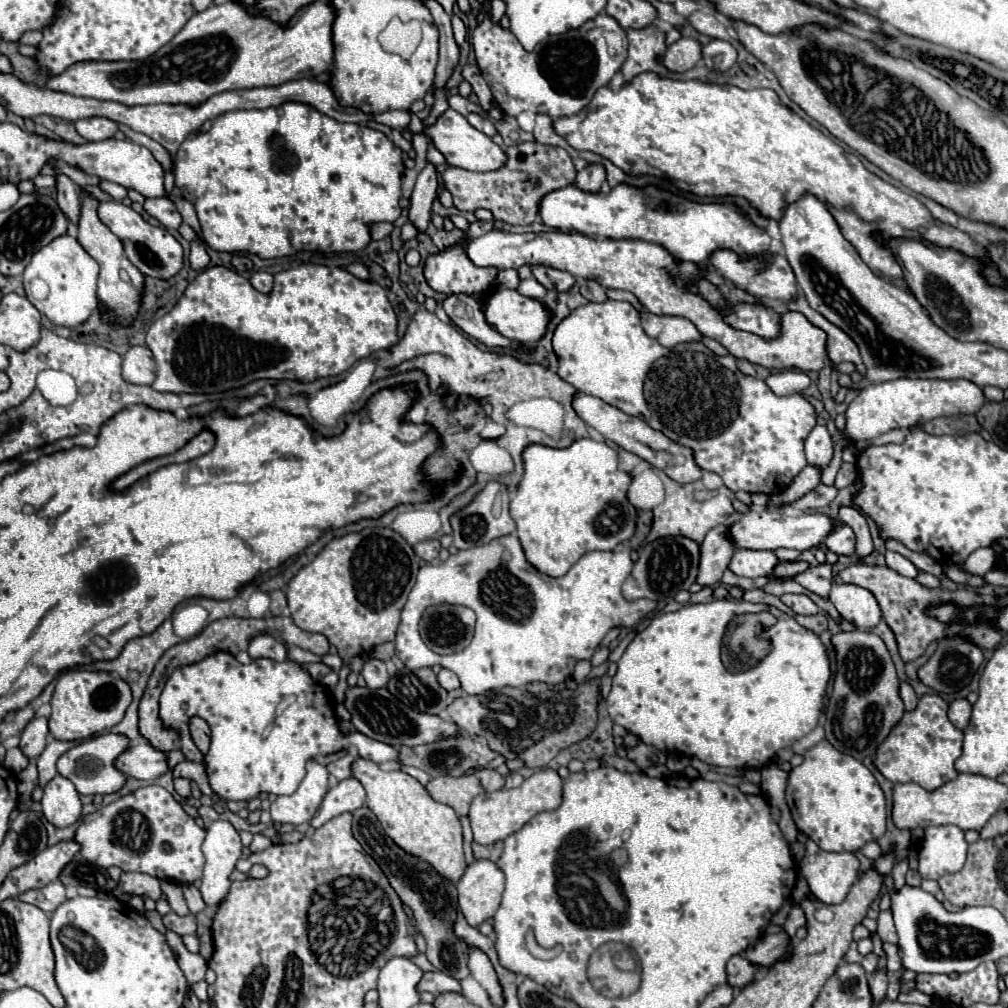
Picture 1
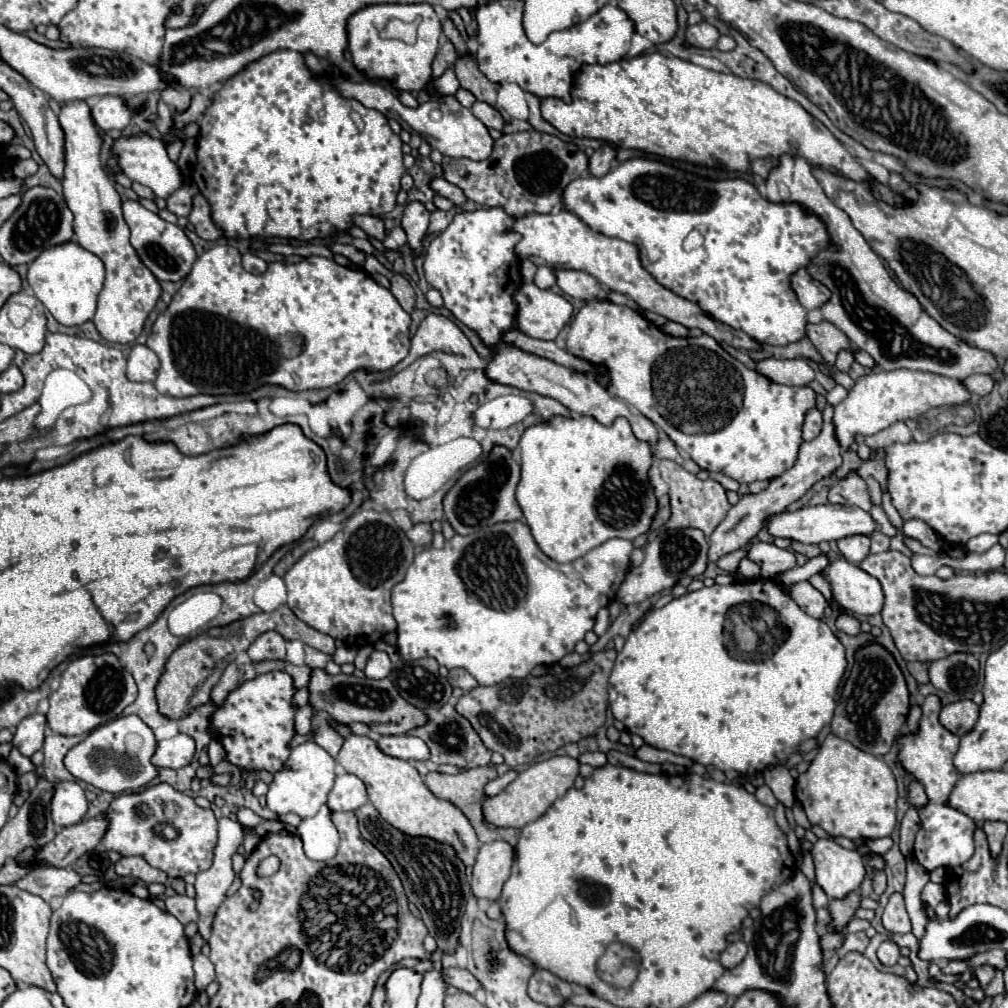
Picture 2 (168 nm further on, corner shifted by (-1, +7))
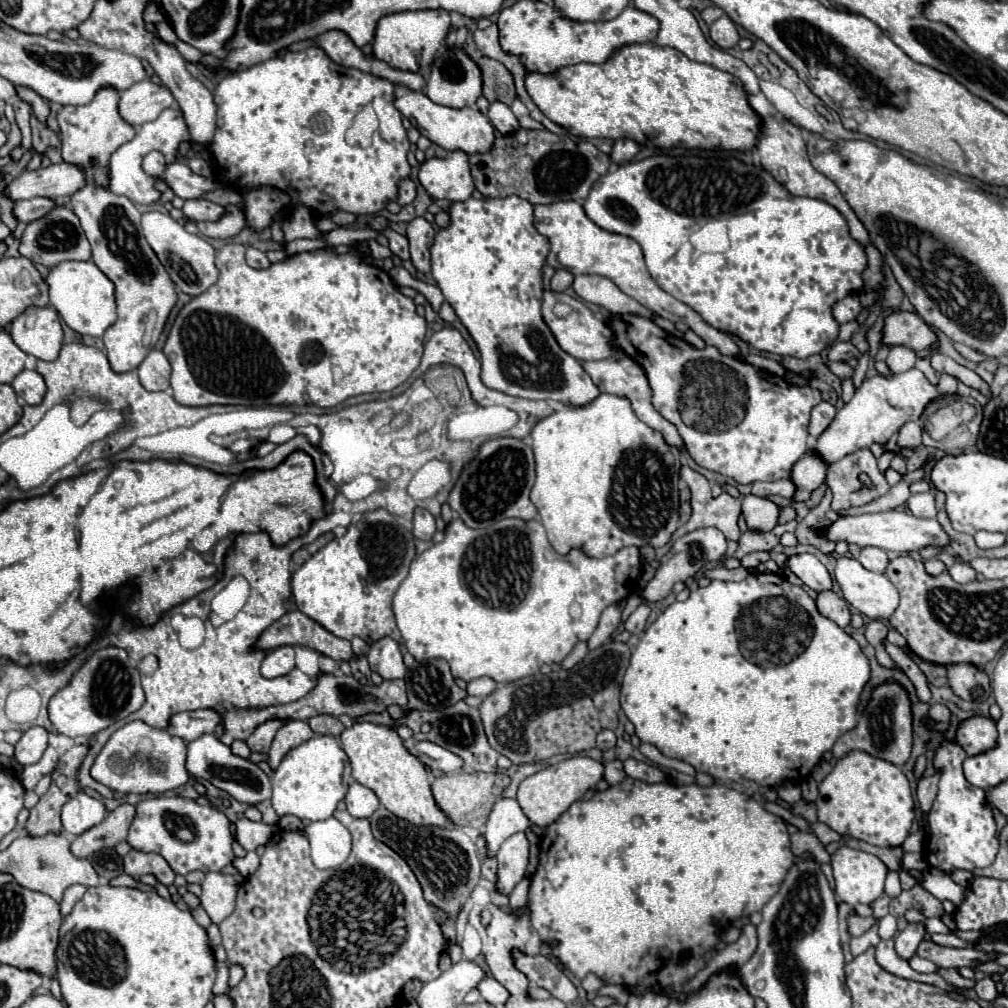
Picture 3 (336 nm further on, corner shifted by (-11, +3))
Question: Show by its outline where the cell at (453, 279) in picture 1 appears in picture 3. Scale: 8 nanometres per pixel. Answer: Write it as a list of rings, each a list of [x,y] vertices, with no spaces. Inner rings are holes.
[[[507,196],[507,198],[467,198],[463,202],[453,202],[449,206],[449,218],[451,218],[451,224],[447,228],[441,228],[435,238],[433,238],[433,244],[431,244],[431,274],[437,282],[437,286],[441,288],[443,296],[445,296],[445,302],[451,304],[451,308],[455,310],[457,318],[465,324],[465,328],[469,330],[471,338],[475,340],[477,348],[481,350],[481,382],[491,388],[491,390],[499,390],[503,394],[509,394],[509,396],[519,396],[519,398],[531,398],[531,400],[545,400],[545,398],[551,398],[551,400],[557,400],[557,402],[563,402],[563,404],[587,404],[587,400],[593,400],[599,390],[595,388],[593,380],[589,378],[589,374],[583,370],[581,362],[577,358],[573,358],[571,354],[563,352],[553,336],[553,332],[549,330],[549,326],[545,324],[543,316],[541,316],[541,298],[543,298],[543,284],[541,284],[541,272],[543,272],[543,266],[545,266],[545,260],[547,260],[547,254],[549,254],[549,240],[539,234],[535,230],[535,224],[533,224],[533,204],[529,204],[527,200],[519,198],[519,196]]]

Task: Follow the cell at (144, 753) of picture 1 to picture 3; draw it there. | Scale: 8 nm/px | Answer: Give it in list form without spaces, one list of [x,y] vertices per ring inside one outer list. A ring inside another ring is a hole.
[[[213,734],[199,736],[199,740],[193,740],[191,744],[187,744],[187,770],[195,778],[209,780],[213,786],[217,786],[219,790],[227,792],[229,796],[233,796],[235,800],[245,802],[245,804],[259,804],[259,802],[271,798],[269,776],[257,764],[253,764],[251,760],[233,754],[231,746],[223,744]]]

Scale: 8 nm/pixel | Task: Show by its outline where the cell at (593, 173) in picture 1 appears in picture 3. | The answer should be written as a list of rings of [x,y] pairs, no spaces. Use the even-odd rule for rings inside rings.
[[[623,138],[623,140],[617,140],[617,142],[615,142],[613,152],[611,152],[611,160],[613,160],[615,164],[625,164],[625,162],[629,162],[635,154],[637,154],[637,142],[631,140],[631,138]]]

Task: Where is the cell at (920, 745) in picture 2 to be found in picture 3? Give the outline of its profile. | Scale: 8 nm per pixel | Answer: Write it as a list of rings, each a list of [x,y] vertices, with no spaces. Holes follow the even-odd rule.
[[[945,742],[937,748],[933,764],[937,770],[941,770],[941,778],[939,778],[939,794],[933,802],[933,808],[927,816],[929,822],[929,840],[925,844],[925,860],[929,862],[929,866],[941,870],[941,872],[953,872],[953,870],[967,870],[971,868],[971,872],[975,868],[985,868],[989,866],[999,850],[999,838],[997,838],[997,824],[993,818],[993,808],[991,804],[985,800],[985,790],[971,786],[965,776],[963,776],[963,768],[961,762],[967,758],[967,754],[963,752],[963,748],[959,748],[959,744],[955,742]]]

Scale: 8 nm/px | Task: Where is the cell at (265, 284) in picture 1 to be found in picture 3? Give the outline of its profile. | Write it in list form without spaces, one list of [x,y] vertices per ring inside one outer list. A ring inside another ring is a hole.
[[[249,246],[249,248],[247,248],[245,258],[247,258],[247,264],[249,264],[249,266],[253,266],[253,268],[267,268],[267,266],[271,264],[271,262],[269,262],[269,258],[265,256],[265,252],[261,252],[261,250],[253,248],[253,246]]]

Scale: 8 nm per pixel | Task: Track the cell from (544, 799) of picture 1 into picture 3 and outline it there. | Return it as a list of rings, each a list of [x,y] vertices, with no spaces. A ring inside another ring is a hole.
[[[573,756],[567,760],[561,760],[553,766],[547,766],[545,770],[525,778],[519,784],[519,792],[517,792],[517,802],[523,808],[523,812],[527,814],[527,818],[533,824],[539,826],[549,826],[553,824],[573,802],[581,800],[583,794],[593,788],[601,778],[603,778],[603,762],[597,762],[593,758],[587,756]]]

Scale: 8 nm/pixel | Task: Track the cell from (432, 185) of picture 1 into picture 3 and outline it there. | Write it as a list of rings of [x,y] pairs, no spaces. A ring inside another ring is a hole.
[[[413,218],[407,224],[407,240],[411,246],[411,262],[419,272],[431,270],[431,258],[429,258],[431,236],[435,236],[435,230],[425,218]]]

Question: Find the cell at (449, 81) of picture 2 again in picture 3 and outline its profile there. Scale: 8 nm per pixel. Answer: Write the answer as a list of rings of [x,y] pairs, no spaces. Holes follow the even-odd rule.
[[[443,46],[437,56],[433,58],[431,64],[431,74],[427,78],[427,96],[435,102],[435,104],[443,104],[443,106],[453,106],[453,108],[465,108],[465,106],[475,106],[477,98],[481,96],[481,70],[479,66],[469,58],[469,54],[461,48],[447,48]]]

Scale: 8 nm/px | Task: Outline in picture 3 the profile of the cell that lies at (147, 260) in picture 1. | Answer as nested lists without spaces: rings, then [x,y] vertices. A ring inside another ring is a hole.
[[[147,212],[141,218],[143,232],[155,254],[159,256],[161,264],[167,268],[171,280],[177,284],[177,288],[189,296],[203,294],[209,286],[213,286],[219,278],[219,270],[215,266],[215,248],[201,236],[189,234],[177,220],[173,220],[169,214],[161,212]]]

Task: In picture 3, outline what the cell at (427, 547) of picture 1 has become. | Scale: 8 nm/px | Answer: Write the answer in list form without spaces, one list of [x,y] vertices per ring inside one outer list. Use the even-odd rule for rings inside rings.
[[[415,508],[415,516],[413,516],[413,536],[419,538],[419,540],[429,542],[433,534],[435,534],[435,518],[431,516],[431,512],[425,510],[425,508]]]

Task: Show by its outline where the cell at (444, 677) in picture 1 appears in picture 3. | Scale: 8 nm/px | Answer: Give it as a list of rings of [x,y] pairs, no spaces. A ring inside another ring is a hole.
[[[479,678],[479,680],[469,682],[467,692],[469,692],[471,696],[481,696],[481,698],[485,698],[485,696],[489,696],[495,688],[497,688],[497,682],[495,682],[495,680],[491,680],[491,678]]]

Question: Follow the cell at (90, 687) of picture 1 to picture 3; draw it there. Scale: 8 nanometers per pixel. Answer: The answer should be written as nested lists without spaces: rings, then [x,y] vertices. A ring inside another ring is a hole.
[[[117,646],[95,650],[89,660],[73,674],[69,684],[49,700],[49,720],[59,734],[69,738],[93,736],[117,720],[137,712],[145,700],[139,670],[127,652]]]

